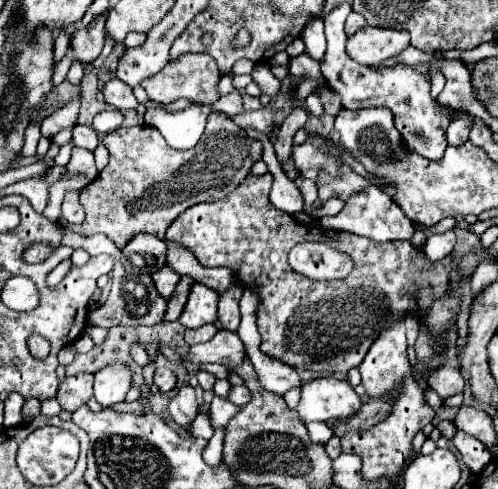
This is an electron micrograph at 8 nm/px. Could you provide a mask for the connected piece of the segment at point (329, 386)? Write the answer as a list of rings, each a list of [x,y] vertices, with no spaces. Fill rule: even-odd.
[[[327,376],[315,378],[301,386],[301,400],[297,406],[299,418],[307,422],[325,422],[329,418],[347,418],[361,408],[361,398],[349,382]]]

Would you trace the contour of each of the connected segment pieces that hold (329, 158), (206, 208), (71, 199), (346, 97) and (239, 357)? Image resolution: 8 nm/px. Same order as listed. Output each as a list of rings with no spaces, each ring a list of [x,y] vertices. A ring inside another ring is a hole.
[[[309,136],[301,146],[293,146],[291,160],[299,176],[317,178],[317,172],[323,168],[329,174],[341,170],[341,162],[335,158],[335,150],[327,146],[327,142],[319,142],[319,136]]]
[[[249,174],[235,192],[231,192],[227,198],[211,204],[199,204],[191,206],[191,210],[185,210],[175,218],[175,222],[167,228],[167,238],[177,240],[191,248],[197,256],[197,260],[203,266],[223,266],[229,268],[235,278],[239,278],[243,288],[249,288],[251,292],[257,292],[259,306],[257,306],[257,326],[261,334],[261,350],[277,360],[283,360],[285,364],[291,364],[295,368],[311,368],[321,372],[339,372],[347,374],[349,368],[355,368],[365,358],[369,346],[379,338],[381,332],[385,332],[393,322],[405,318],[405,316],[417,316],[419,318],[419,338],[415,342],[415,352],[419,362],[427,366],[435,358],[437,350],[437,338],[431,336],[429,326],[425,324],[425,316],[431,310],[431,304],[437,298],[447,296],[451,272],[453,272],[453,256],[449,254],[443,260],[431,262],[423,248],[411,246],[409,240],[397,240],[387,244],[377,244],[373,240],[367,240],[363,236],[355,236],[349,232],[335,232],[335,230],[323,230],[317,224],[301,224],[291,214],[277,210],[269,202],[269,190],[271,190],[271,174],[253,176]],[[305,240],[325,240],[331,248],[347,252],[355,268],[349,278],[343,280],[331,280],[331,282],[317,282],[305,276],[299,276],[295,270],[291,270],[287,262],[289,250]]]
[[[67,192],[61,204],[61,218],[69,224],[81,224],[85,218],[83,206],[79,202],[79,192]]]
[[[351,4],[337,6],[327,18],[325,18],[325,36],[327,36],[327,52],[325,60],[321,64],[321,72],[329,88],[339,94],[343,108],[347,110],[363,110],[363,108],[389,108],[395,118],[395,128],[401,132],[405,144],[415,150],[417,154],[439,160],[447,148],[445,140],[445,128],[449,126],[449,112],[439,110],[439,106],[431,98],[431,82],[417,72],[413,66],[397,62],[393,66],[385,68],[369,68],[363,64],[357,64],[351,60],[345,52],[347,34],[343,30],[345,18],[351,12]]]
[[[219,330],[209,342],[195,344],[189,348],[189,360],[193,364],[203,364],[203,362],[217,362],[233,370],[235,366],[243,364],[245,360],[245,346],[237,332],[227,332]]]

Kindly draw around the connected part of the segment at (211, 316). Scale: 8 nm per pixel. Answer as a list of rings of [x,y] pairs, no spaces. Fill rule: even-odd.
[[[195,282],[191,286],[191,292],[189,292],[189,298],[187,298],[187,304],[183,308],[179,322],[185,328],[199,328],[203,324],[215,322],[217,320],[217,300],[219,296],[211,288]]]

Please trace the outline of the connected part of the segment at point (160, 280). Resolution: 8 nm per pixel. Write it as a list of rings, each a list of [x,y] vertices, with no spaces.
[[[163,266],[163,268],[157,270],[151,278],[153,278],[153,284],[155,284],[157,292],[159,292],[163,298],[169,298],[169,296],[173,294],[173,290],[175,290],[175,286],[177,286],[177,282],[179,282],[181,276],[179,276],[173,268]]]

